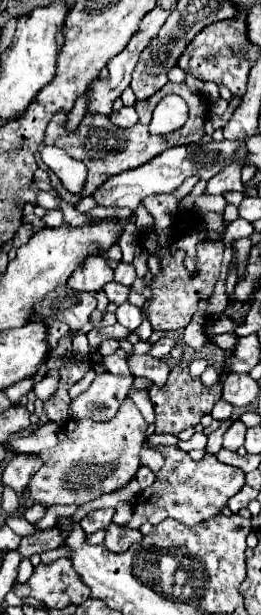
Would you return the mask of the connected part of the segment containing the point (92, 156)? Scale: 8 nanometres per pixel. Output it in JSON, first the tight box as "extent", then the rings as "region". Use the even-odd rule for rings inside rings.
{"extent":[35,82,207,204],"region":[[[167,82],[167,84],[165,84],[159,92],[155,92],[151,98],[147,98],[147,100],[143,100],[143,102],[137,102],[139,122],[137,122],[133,128],[125,128],[125,130],[123,130],[123,128],[117,128],[117,126],[113,126],[113,122],[109,122],[107,116],[87,112],[87,114],[83,116],[81,124],[77,126],[77,130],[69,132],[69,130],[65,128],[65,114],[67,114],[67,112],[63,110],[63,112],[55,114],[55,118],[51,118],[51,122],[49,122],[49,126],[47,126],[47,132],[45,132],[45,140],[39,144],[39,150],[37,150],[35,158],[37,158],[39,168],[47,170],[47,174],[51,176],[51,184],[59,190],[61,198],[63,198],[65,202],[69,202],[69,204],[75,204],[75,202],[81,200],[83,196],[91,196],[91,194],[95,192],[95,188],[101,186],[101,182],[105,182],[105,180],[107,180],[109,176],[113,176],[113,174],[125,172],[125,170],[129,170],[129,168],[137,168],[137,166],[145,164],[147,160],[151,160],[153,156],[161,154],[161,152],[167,150],[167,148],[181,146],[181,144],[197,144],[197,142],[201,142],[201,138],[205,136],[203,124],[205,124],[205,118],[207,118],[207,104],[203,102],[201,96],[193,94],[193,92],[185,86],[185,82],[181,82],[181,84]],[[167,94],[177,94],[177,96],[181,96],[183,100],[187,100],[187,104],[189,104],[189,120],[187,120],[179,130],[175,130],[175,132],[171,132],[171,134],[153,136],[153,134],[149,134],[149,130],[147,130],[147,128],[149,128],[149,122],[151,122],[151,112],[153,112],[153,108],[159,104],[159,100],[161,100],[163,96],[167,96]],[[49,144],[59,146],[59,148],[63,148],[71,158],[77,158],[77,160],[83,160],[83,162],[85,162],[89,174],[87,174],[87,182],[85,182],[85,186],[83,186],[83,190],[81,190],[79,194],[69,192],[69,190],[63,186],[63,182],[55,176],[55,172],[53,172],[49,166],[43,164],[39,152],[41,152],[43,146],[49,146]]]}

